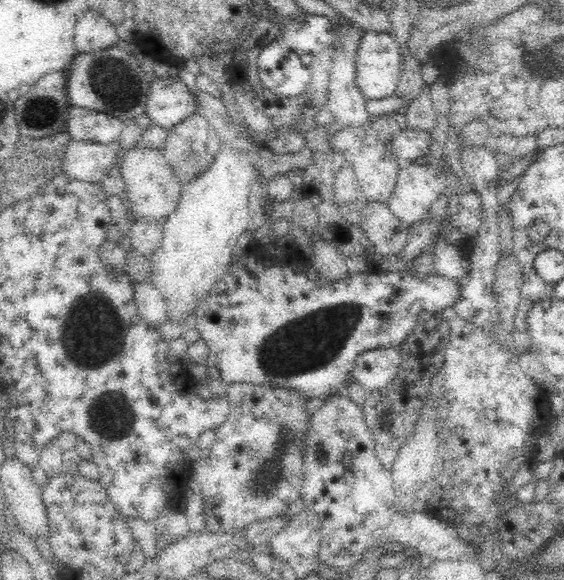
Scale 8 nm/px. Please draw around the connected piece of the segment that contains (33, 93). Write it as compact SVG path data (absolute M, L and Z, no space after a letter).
M50 72L37 80L28 94L16 100L16 118L20 134L30 138L40 138L66 131L71 104L66 96L67 78L62 72Z

